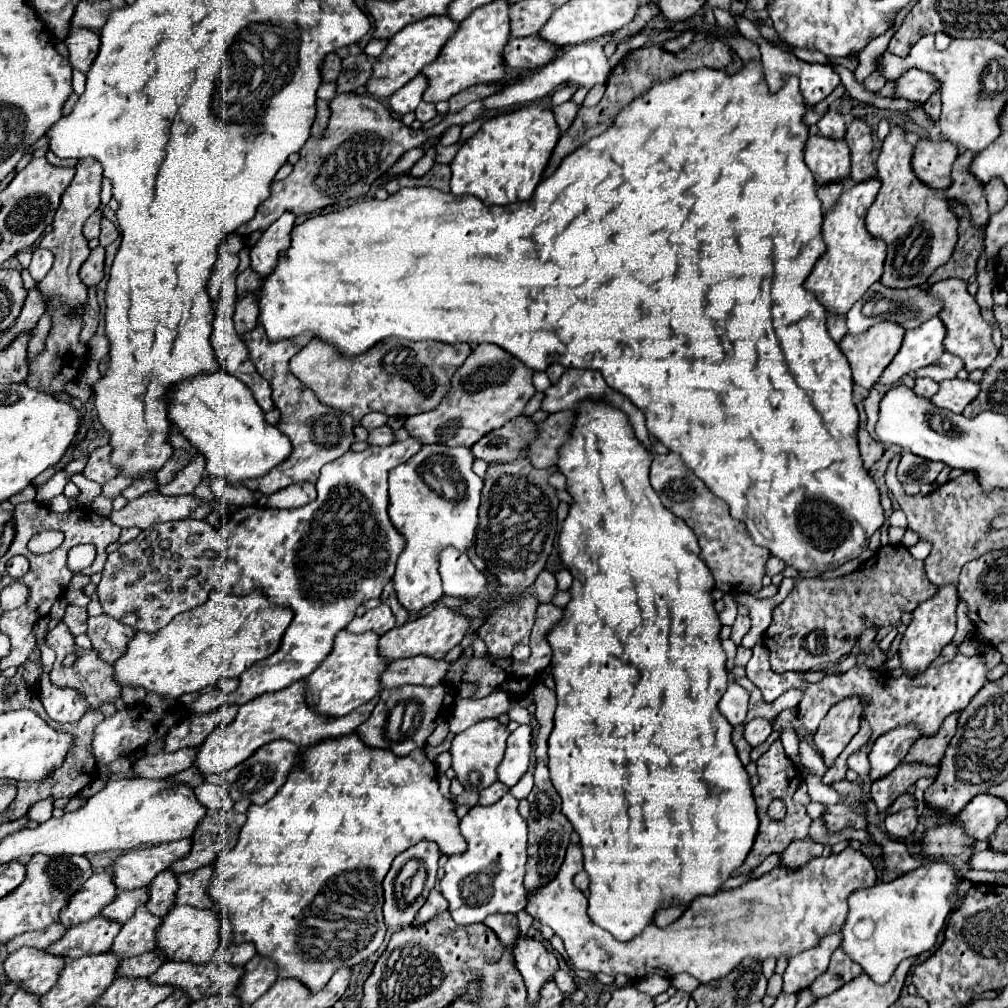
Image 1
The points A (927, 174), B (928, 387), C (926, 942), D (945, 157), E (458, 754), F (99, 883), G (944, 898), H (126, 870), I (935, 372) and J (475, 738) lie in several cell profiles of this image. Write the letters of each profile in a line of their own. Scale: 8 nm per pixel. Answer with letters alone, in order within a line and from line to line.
A D
B
C G
E J
F
H
I

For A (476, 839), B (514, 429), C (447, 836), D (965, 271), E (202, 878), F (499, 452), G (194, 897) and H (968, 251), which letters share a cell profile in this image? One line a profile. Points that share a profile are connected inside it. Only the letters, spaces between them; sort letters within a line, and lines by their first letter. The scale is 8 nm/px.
A
B F
C
D H
E G

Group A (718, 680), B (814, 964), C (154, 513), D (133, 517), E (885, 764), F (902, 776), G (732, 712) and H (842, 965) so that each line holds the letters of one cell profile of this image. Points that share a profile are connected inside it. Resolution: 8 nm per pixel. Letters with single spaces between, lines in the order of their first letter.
A
B
C D
E
F
G
H

